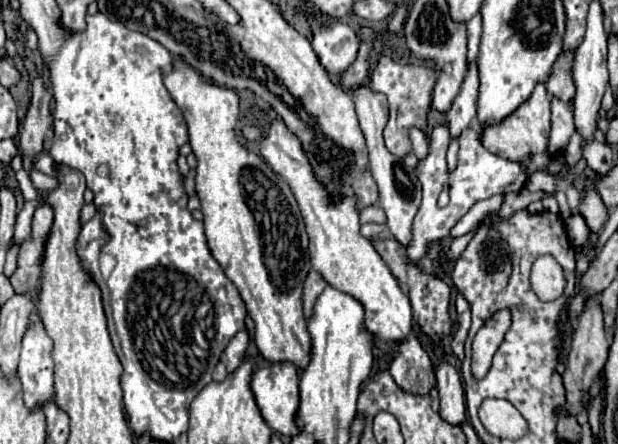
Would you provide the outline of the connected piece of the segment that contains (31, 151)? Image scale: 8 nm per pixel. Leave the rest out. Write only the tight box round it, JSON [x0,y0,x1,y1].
[20,77,52,175]

